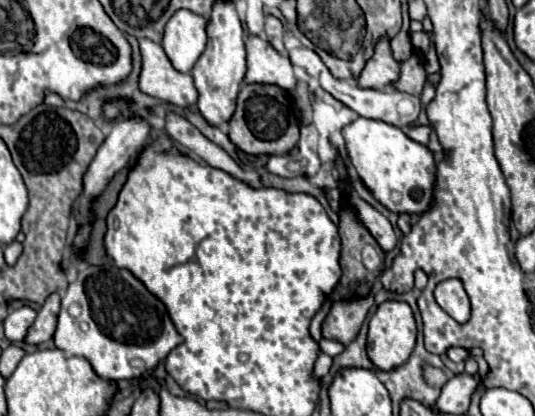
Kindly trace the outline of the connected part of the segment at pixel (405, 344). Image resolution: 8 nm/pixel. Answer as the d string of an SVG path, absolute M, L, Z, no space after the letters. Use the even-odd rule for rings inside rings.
M390 300L390 302L382 302L374 316L370 318L370 328L368 328L368 358L372 360L372 364L380 370L394 370L398 366L402 366L412 350L414 350L414 344L416 344L416 320L414 320L414 314L412 314L412 308L406 304L406 302L396 302L396 300Z

